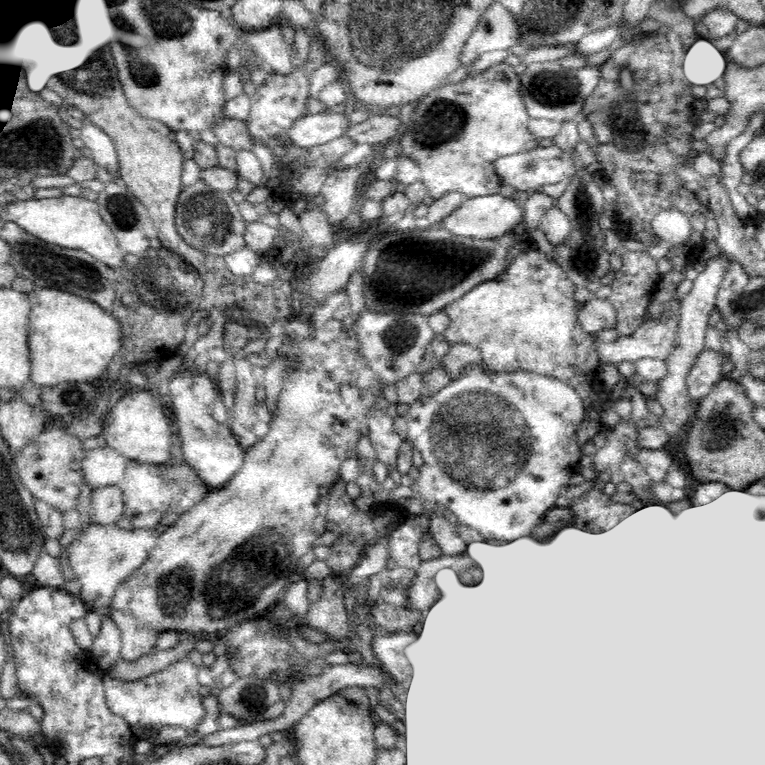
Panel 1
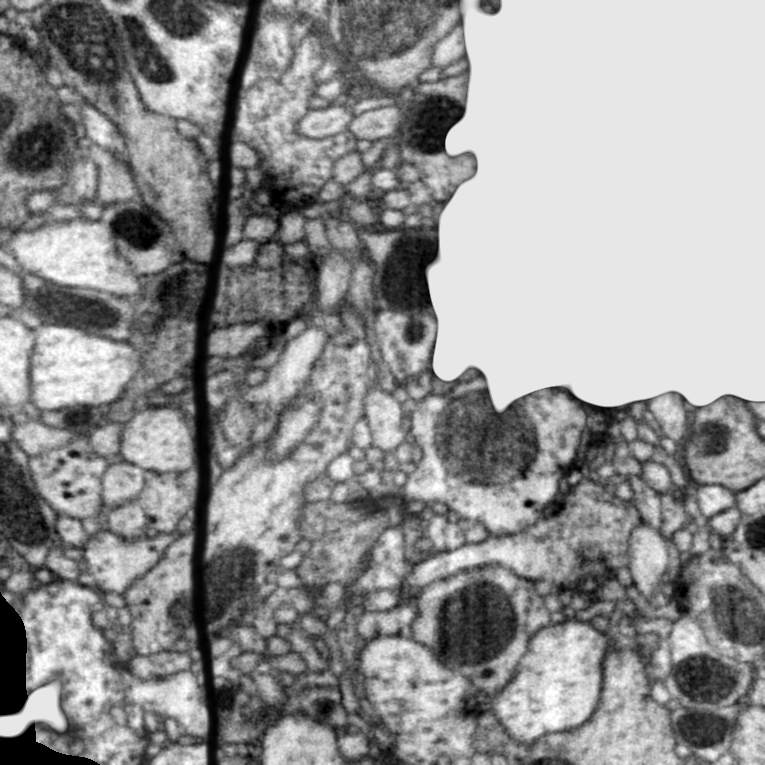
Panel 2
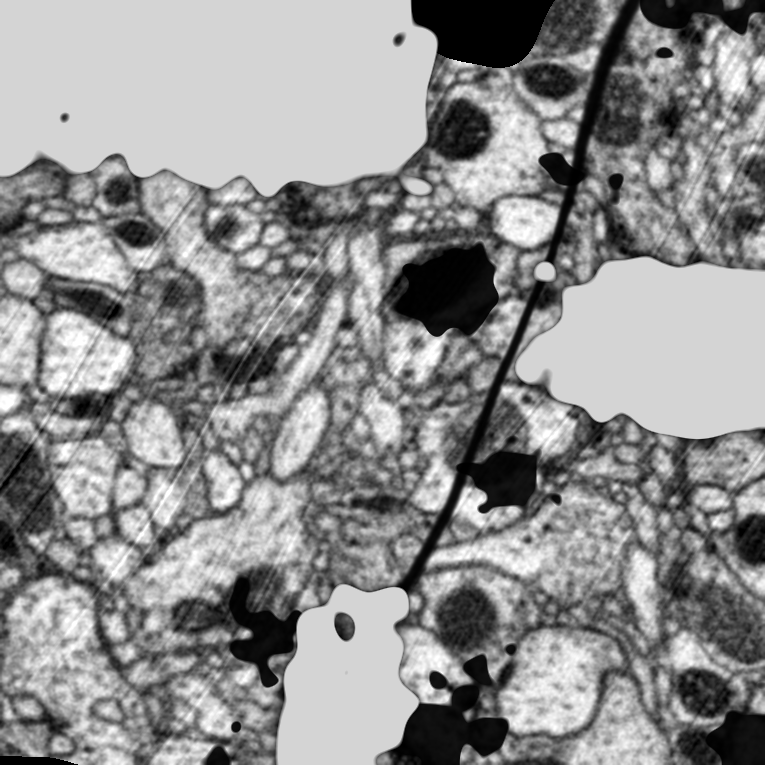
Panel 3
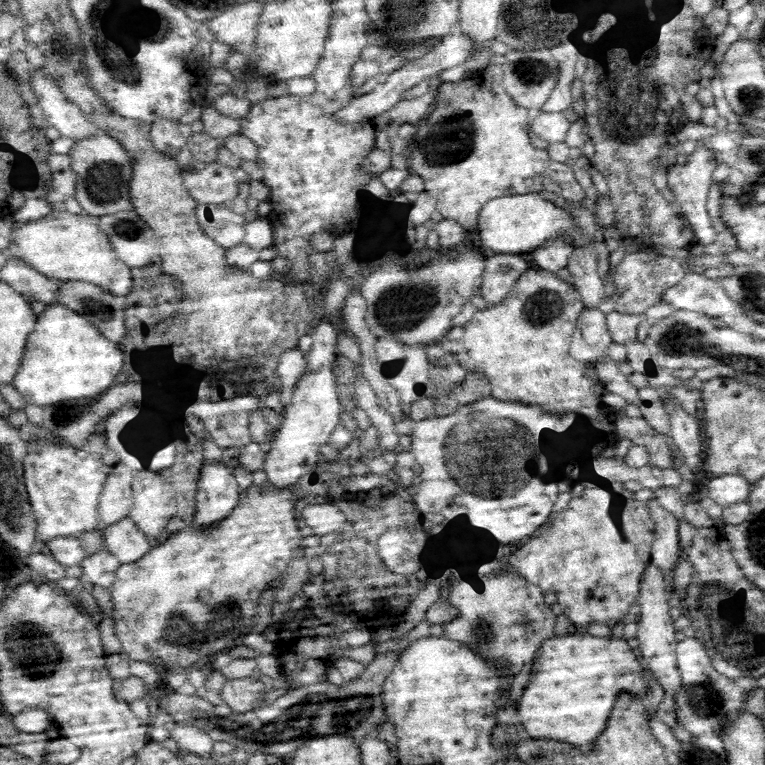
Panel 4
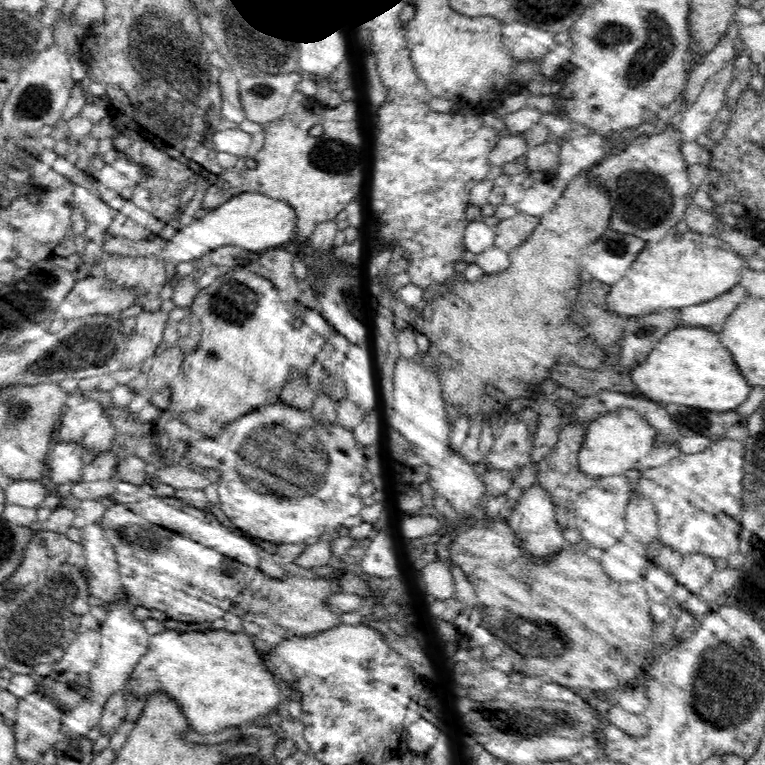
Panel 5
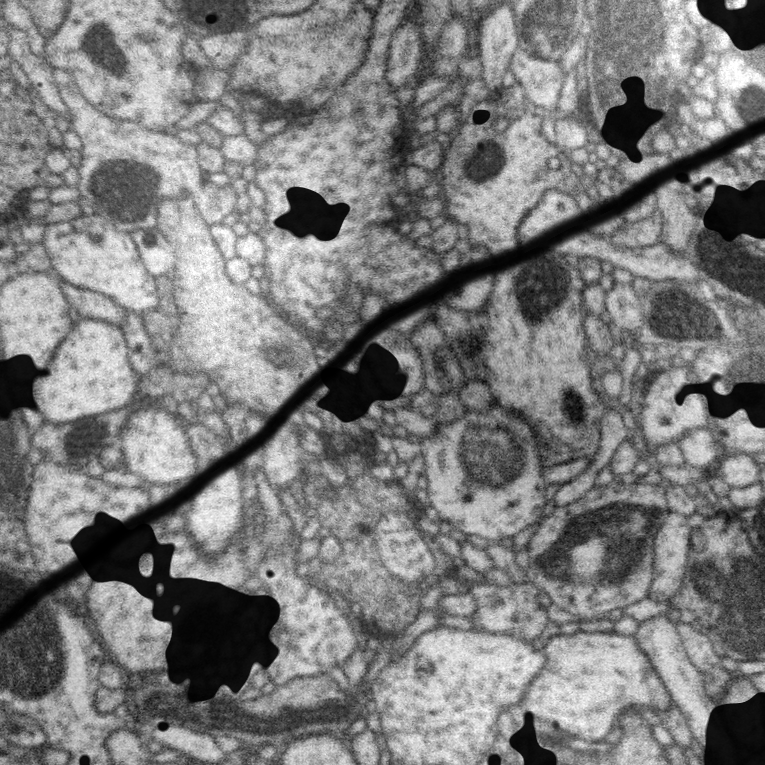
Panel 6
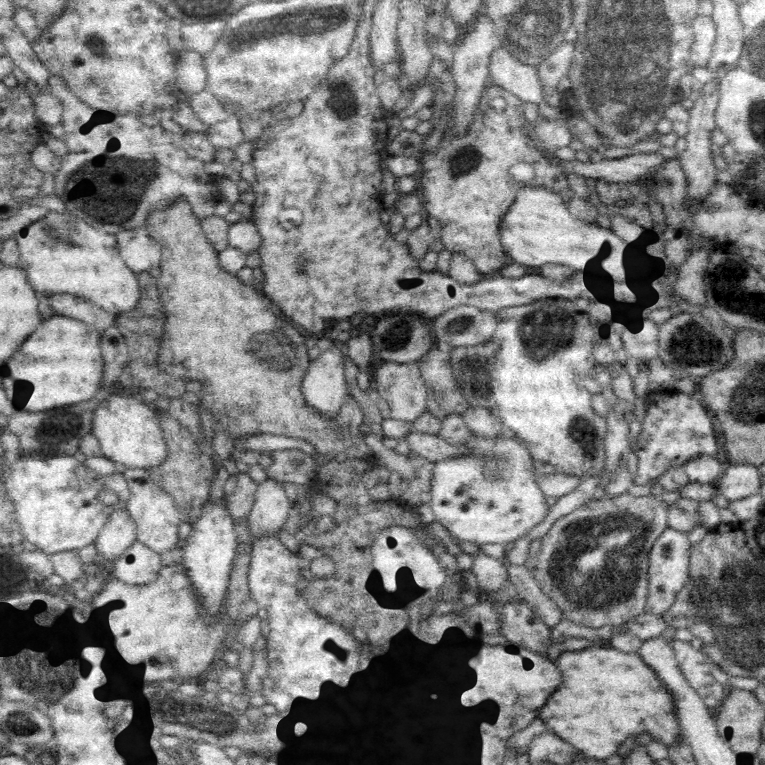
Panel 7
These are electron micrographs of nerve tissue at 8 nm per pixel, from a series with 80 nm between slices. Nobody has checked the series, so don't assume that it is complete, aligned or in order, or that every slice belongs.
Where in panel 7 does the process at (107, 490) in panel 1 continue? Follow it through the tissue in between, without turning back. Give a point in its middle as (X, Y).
(140, 566)

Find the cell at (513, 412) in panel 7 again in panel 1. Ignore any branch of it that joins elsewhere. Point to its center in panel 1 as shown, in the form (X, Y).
(524, 320)

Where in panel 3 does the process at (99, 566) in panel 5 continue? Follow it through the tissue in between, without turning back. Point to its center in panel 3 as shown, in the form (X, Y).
(644, 515)

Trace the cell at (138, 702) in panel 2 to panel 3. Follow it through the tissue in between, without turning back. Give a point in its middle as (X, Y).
(219, 721)

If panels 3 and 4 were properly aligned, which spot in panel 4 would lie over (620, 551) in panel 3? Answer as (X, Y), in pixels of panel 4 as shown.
(634, 554)

